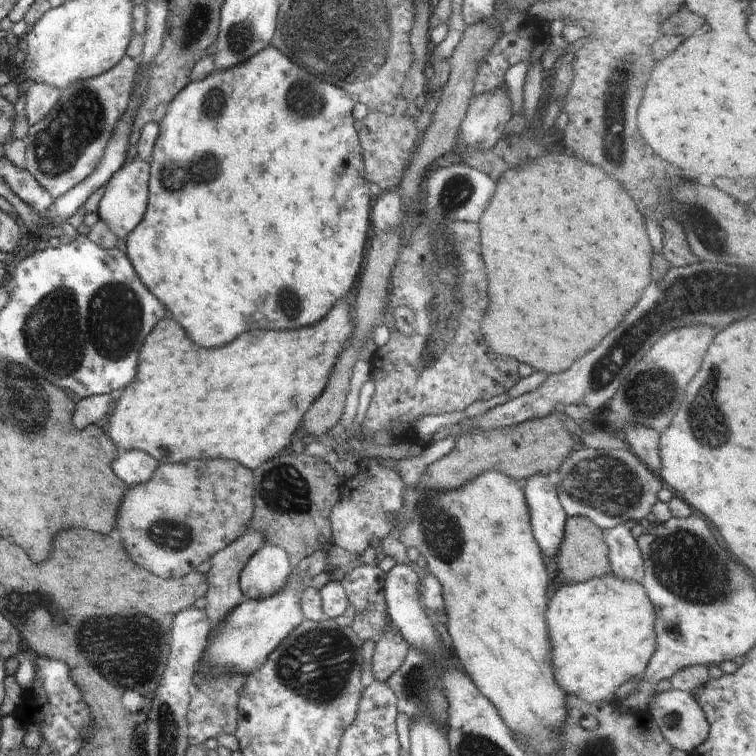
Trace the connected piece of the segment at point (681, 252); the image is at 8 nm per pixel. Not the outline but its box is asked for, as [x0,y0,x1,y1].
[661,216,697,267]

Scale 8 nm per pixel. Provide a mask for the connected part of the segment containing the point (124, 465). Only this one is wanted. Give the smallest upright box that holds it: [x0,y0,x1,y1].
[112,450,157,487]

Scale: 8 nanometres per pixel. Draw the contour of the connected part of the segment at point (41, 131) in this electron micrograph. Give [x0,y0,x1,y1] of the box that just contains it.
[25,55,138,200]

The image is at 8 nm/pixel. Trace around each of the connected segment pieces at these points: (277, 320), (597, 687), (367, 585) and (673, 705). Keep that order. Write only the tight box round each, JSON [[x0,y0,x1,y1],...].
[[126,45,373,348],[544,574,656,704],[341,562,392,640],[647,689,710,753]]

